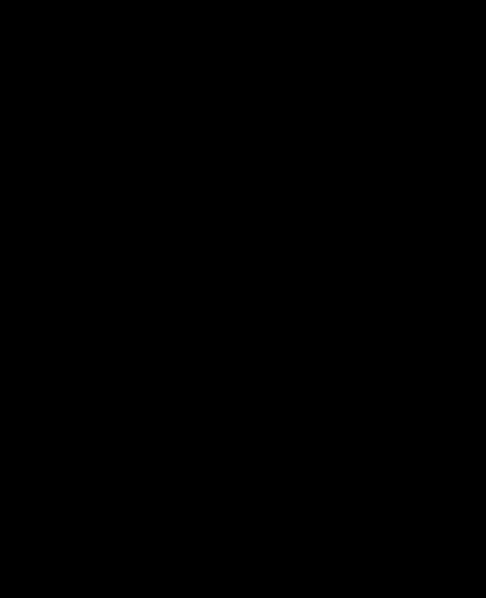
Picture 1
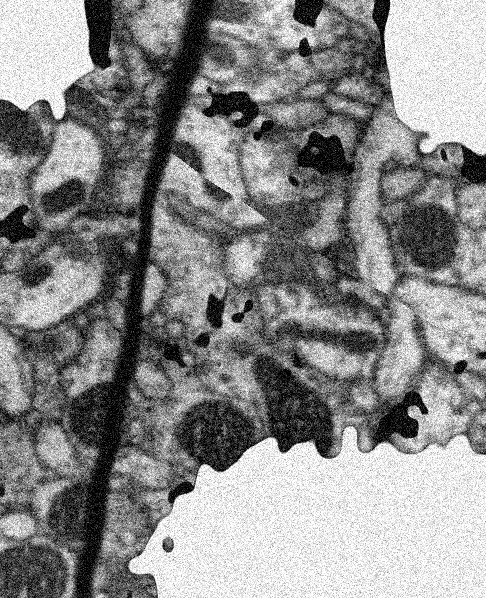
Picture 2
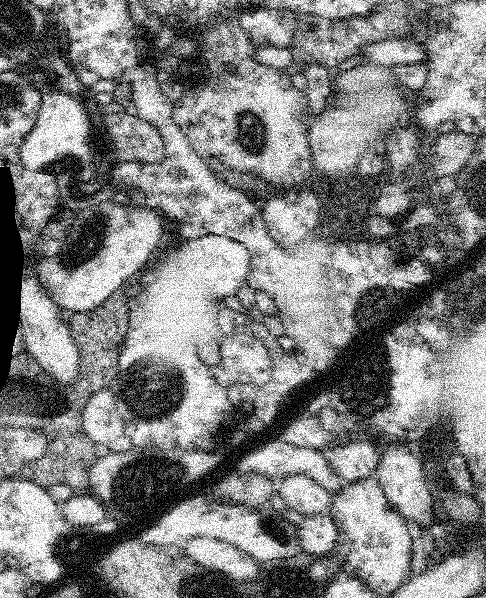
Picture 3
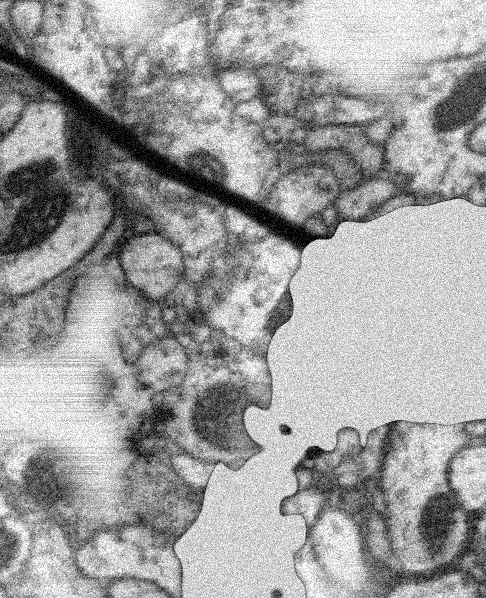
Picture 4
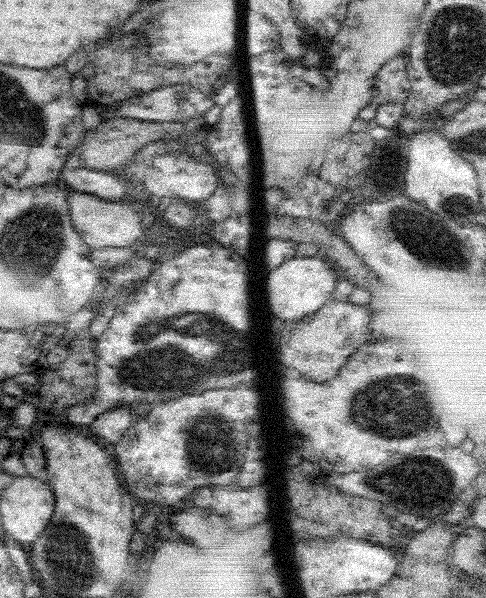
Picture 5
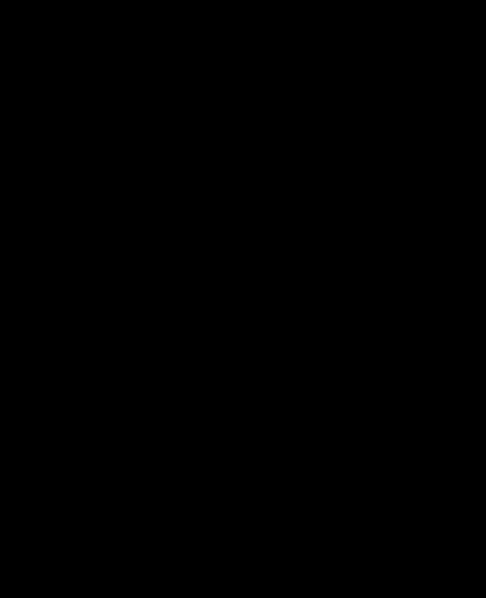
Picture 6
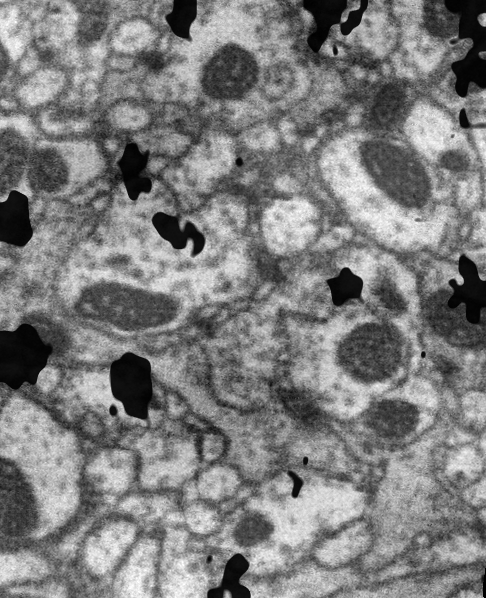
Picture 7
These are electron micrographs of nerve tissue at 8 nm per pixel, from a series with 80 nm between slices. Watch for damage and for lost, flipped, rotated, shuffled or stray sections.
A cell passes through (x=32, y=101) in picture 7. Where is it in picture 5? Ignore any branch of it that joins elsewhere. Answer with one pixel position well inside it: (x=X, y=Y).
(x=115, y=140)

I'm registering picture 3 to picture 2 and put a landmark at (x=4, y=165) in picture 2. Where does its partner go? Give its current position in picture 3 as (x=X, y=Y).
(x=2, y=138)

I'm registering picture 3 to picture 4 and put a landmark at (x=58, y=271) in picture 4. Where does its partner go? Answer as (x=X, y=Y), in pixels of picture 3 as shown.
(x=120, y=281)

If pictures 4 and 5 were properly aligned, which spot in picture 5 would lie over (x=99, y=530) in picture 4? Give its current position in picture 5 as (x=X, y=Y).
(x=375, y=546)

